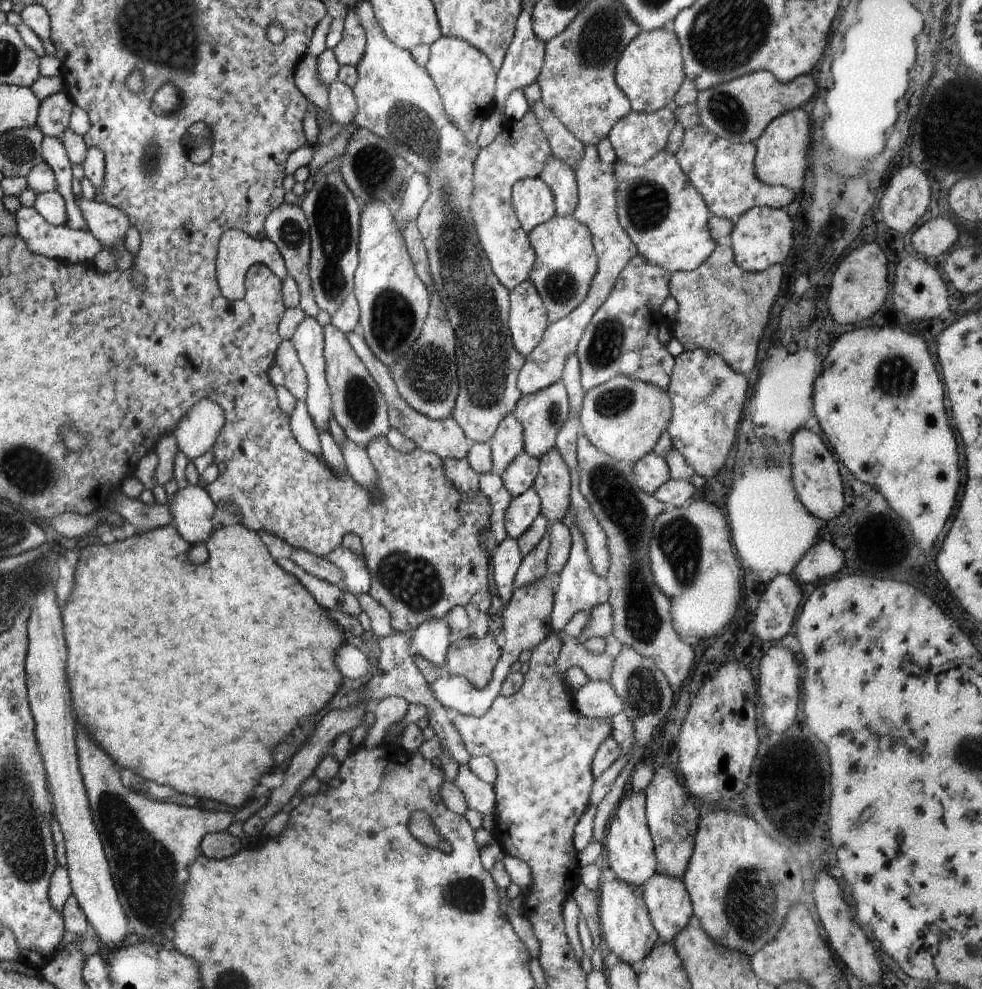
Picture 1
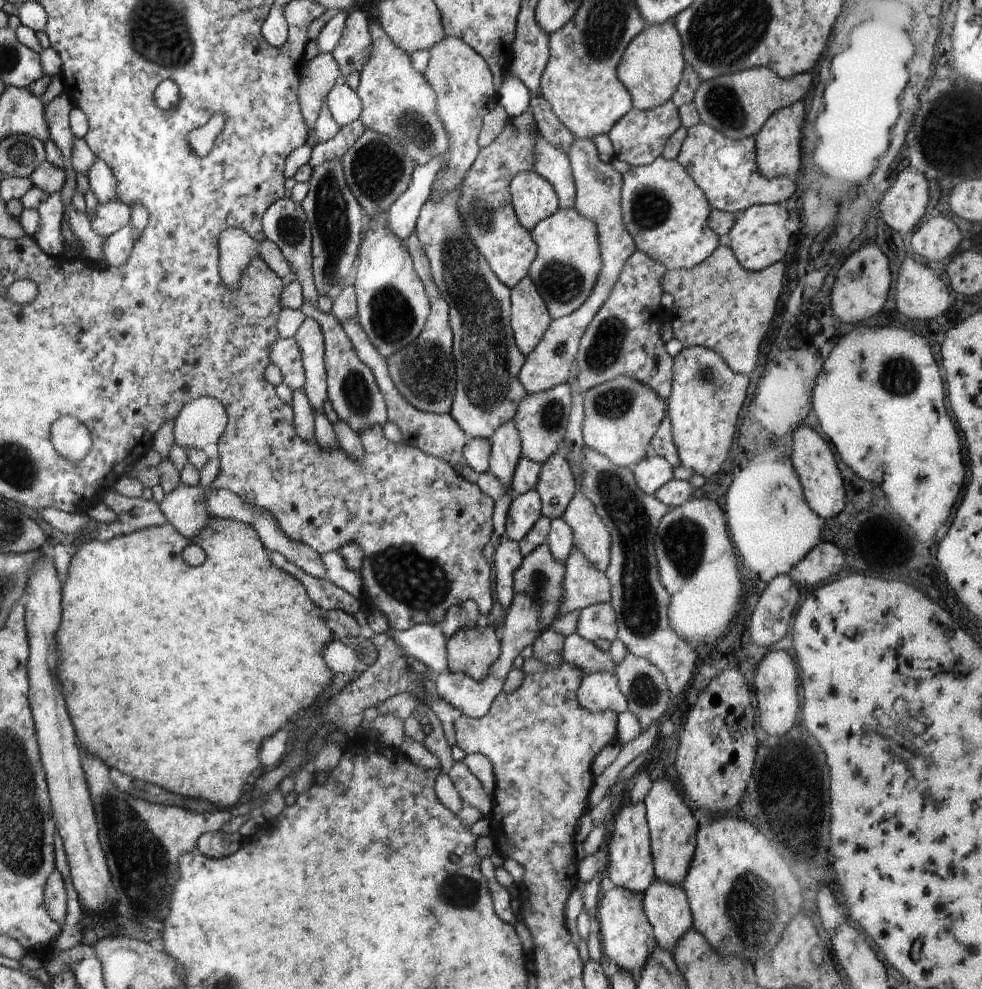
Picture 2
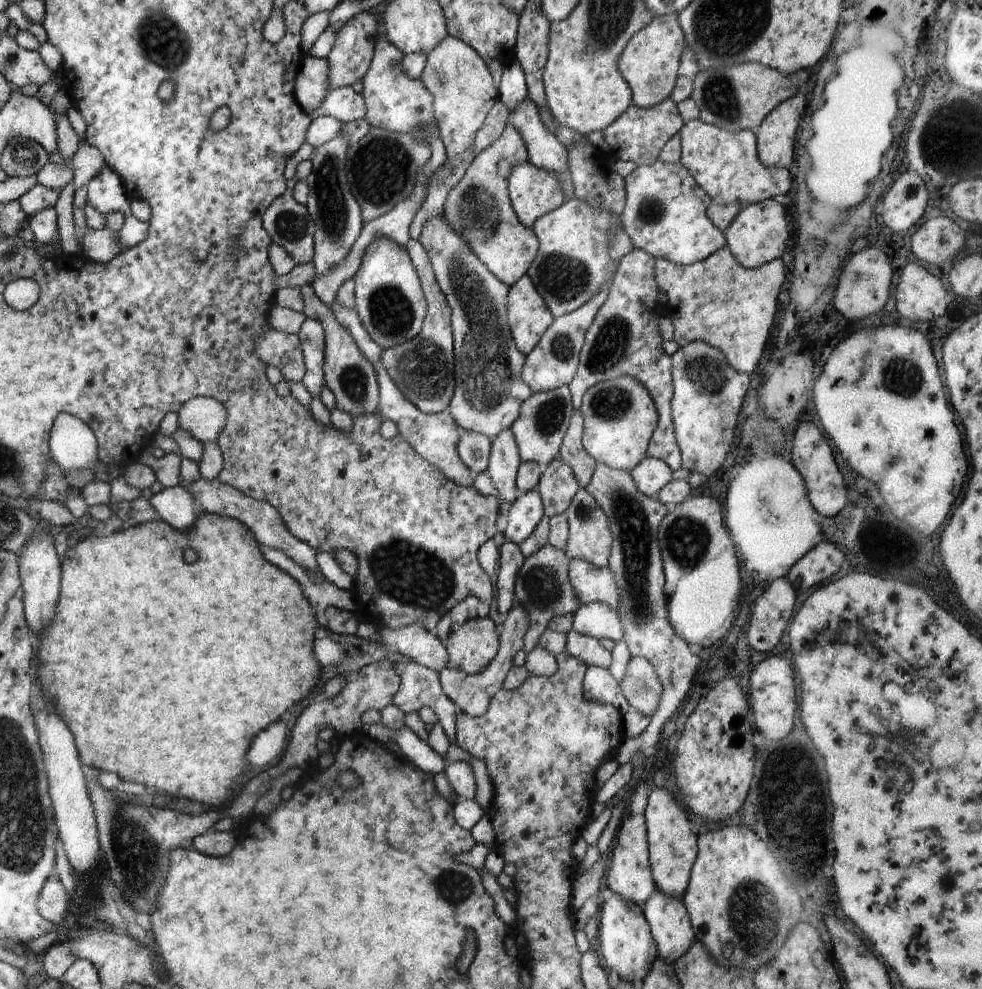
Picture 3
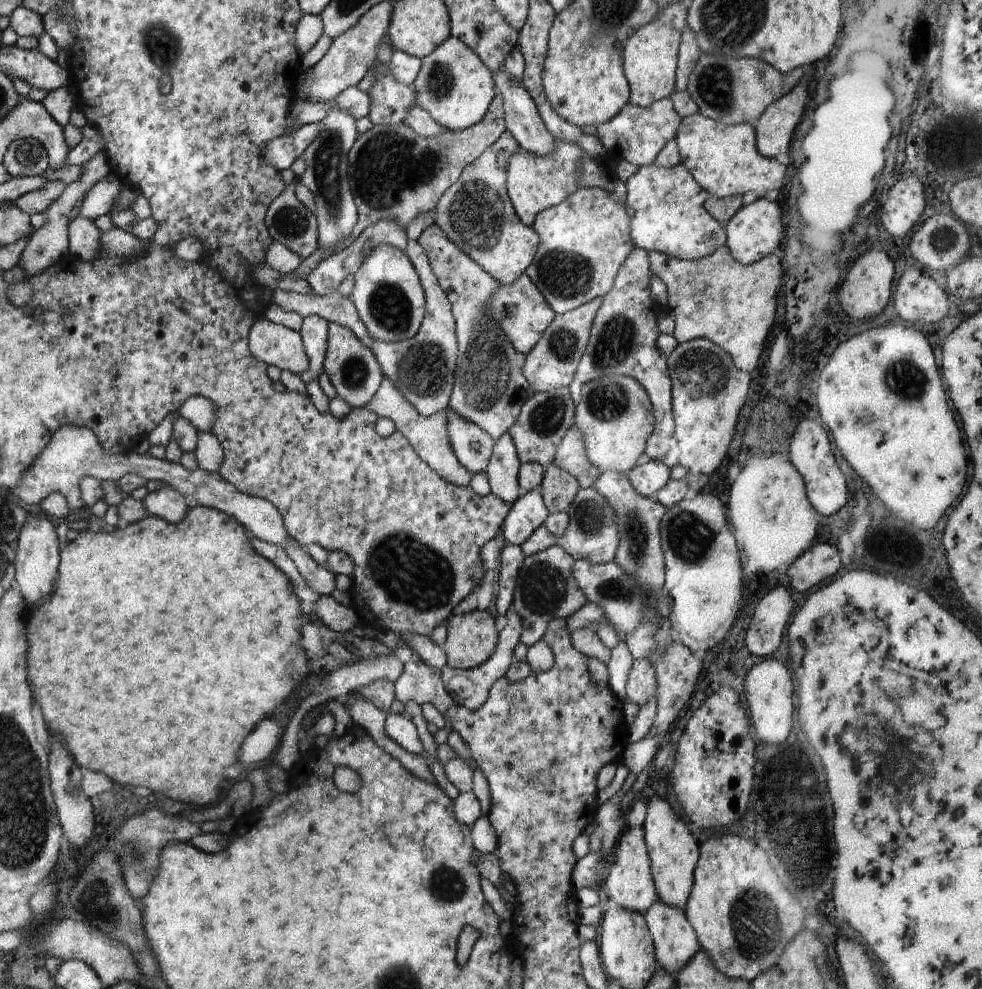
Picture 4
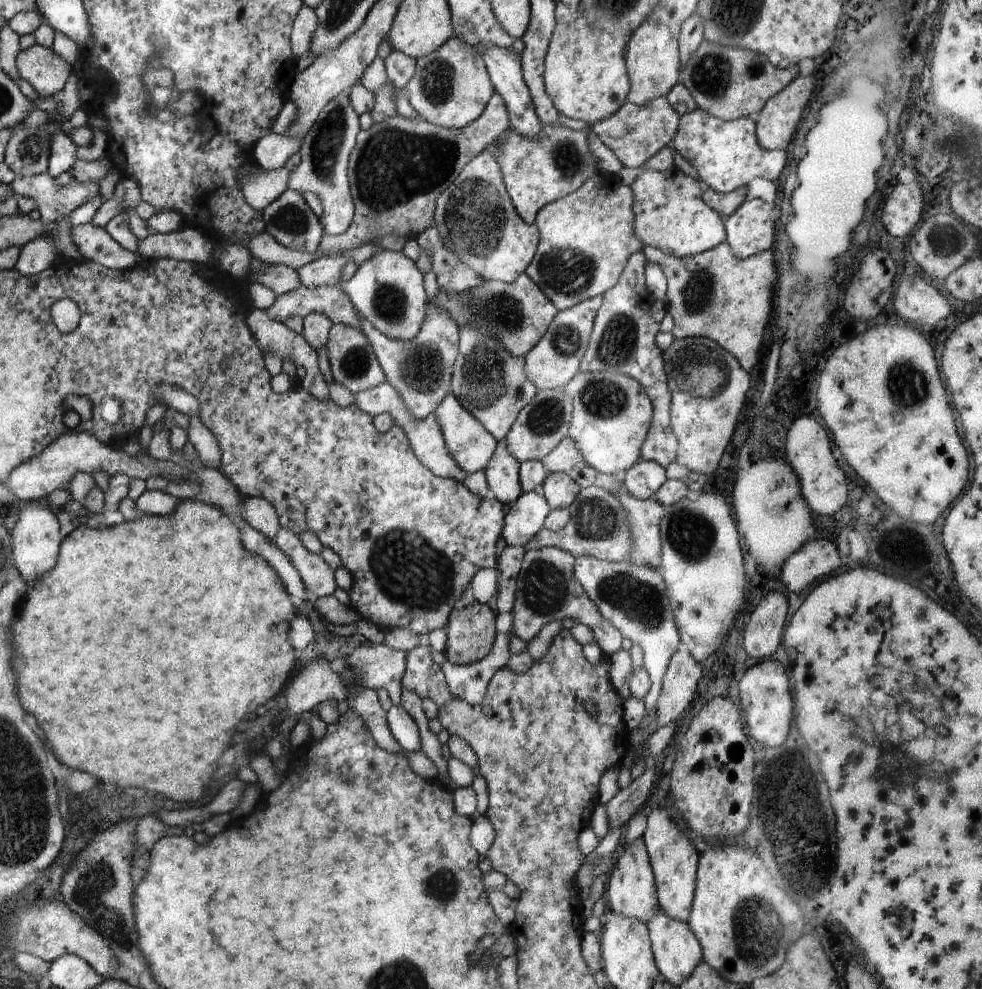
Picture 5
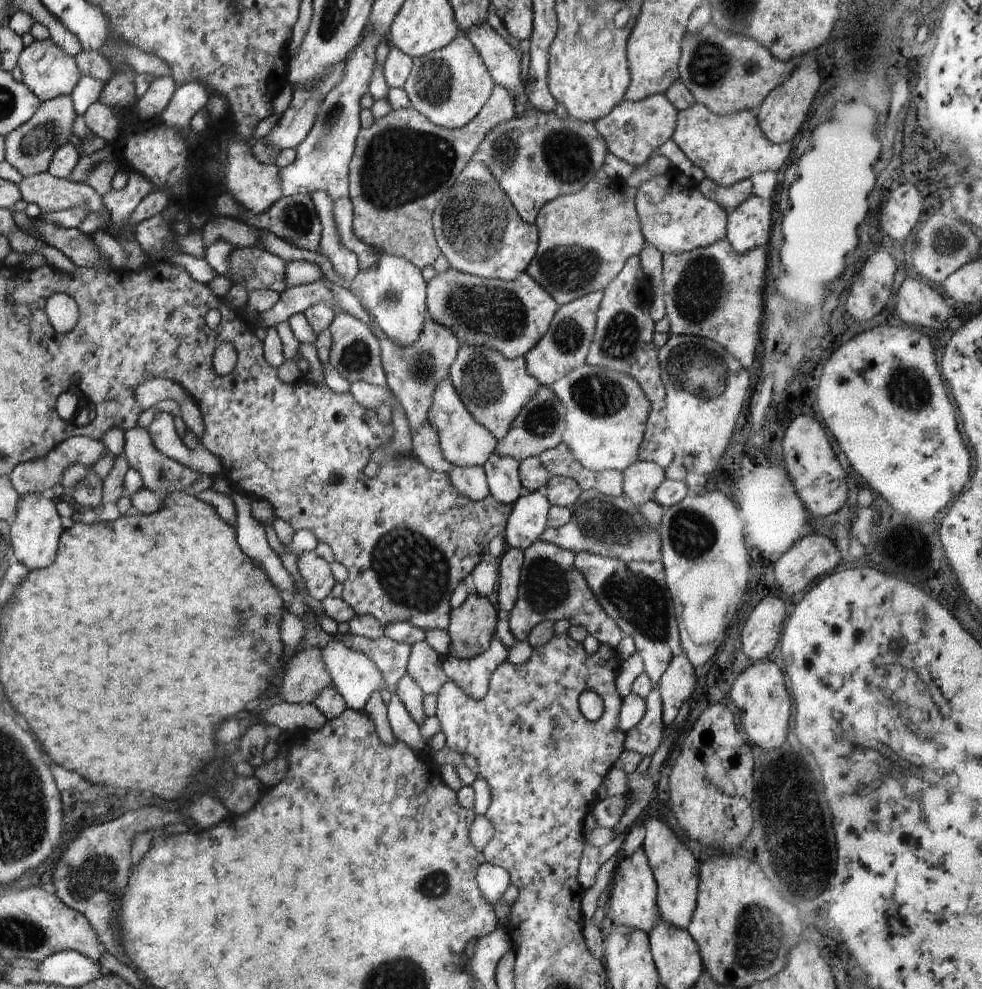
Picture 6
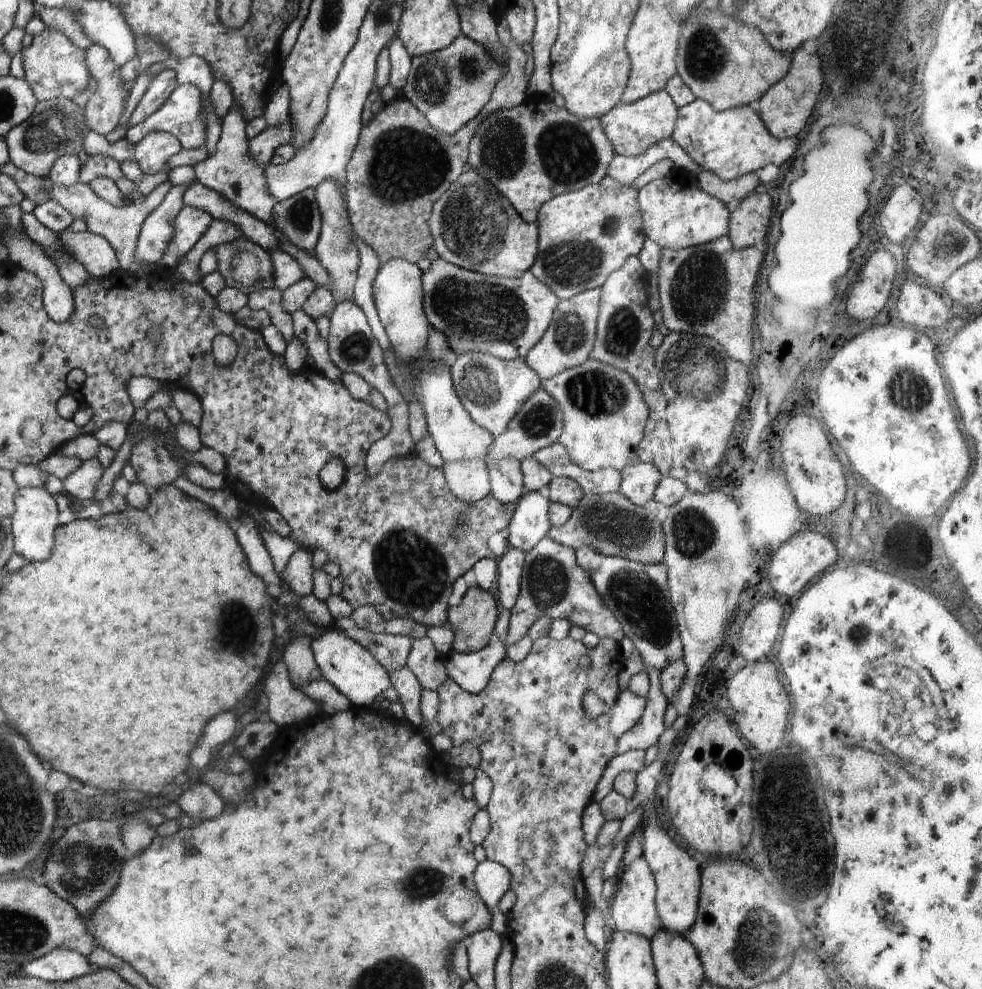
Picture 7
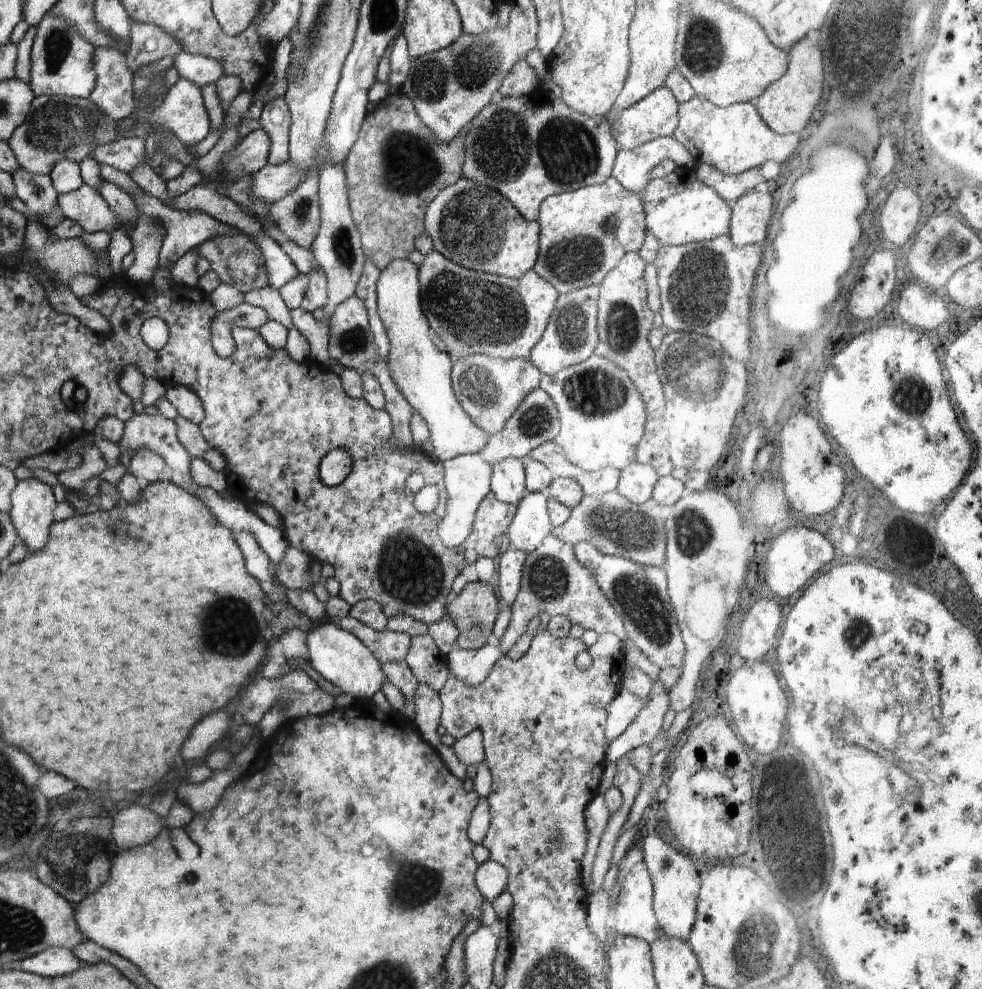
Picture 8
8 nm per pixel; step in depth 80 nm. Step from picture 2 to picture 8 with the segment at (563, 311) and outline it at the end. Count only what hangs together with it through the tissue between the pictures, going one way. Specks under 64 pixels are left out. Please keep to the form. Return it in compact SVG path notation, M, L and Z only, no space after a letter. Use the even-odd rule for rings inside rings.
M612 175L602 184L594 184L545 198L539 208L537 221L540 227L539 253L533 269L560 295L585 286L599 285L604 276L627 252L637 253L640 250L648 233L640 196L627 191Z

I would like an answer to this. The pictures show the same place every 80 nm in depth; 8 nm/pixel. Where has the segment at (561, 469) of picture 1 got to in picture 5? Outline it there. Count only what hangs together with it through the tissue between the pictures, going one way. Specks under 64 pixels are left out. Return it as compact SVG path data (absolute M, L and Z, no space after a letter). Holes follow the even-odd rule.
M547 473L540 490L545 496L550 510L570 509L581 489L579 484L564 473Z

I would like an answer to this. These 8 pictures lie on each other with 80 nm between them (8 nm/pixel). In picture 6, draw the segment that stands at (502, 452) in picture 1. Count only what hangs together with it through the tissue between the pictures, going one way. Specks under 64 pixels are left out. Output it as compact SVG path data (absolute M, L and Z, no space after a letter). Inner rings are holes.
M494 451L482 467L487 476L489 491L496 502L512 505L520 498L520 495L525 492L519 477L519 461L515 458L511 456L500 456Z

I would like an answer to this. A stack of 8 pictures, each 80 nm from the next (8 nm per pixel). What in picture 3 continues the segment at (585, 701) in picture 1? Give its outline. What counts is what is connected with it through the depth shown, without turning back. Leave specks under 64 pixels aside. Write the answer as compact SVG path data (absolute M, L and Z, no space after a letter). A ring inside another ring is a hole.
M589 666L583 680L583 695L593 703L614 706L623 714L630 712L629 702L609 669Z

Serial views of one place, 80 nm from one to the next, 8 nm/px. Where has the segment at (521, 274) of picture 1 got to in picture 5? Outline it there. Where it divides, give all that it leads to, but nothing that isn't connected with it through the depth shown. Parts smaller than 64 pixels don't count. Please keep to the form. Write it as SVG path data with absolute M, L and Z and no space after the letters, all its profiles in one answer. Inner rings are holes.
M489 145L468 162L460 171L454 184L451 184L448 190L439 194L436 199L434 220L442 242L452 249L464 264L472 267L485 279L513 283L520 274L525 272L536 254L539 230L535 224L526 224L516 212L503 181L501 166L497 161L498 154L499 148L496 145Z

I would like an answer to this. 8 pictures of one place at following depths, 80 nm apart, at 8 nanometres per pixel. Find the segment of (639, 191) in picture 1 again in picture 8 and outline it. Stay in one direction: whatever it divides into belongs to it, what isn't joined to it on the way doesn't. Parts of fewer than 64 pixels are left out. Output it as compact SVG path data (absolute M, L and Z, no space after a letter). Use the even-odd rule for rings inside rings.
M677 166L671 174L653 179L645 186L641 196L645 227L662 245L685 245L729 234L732 205L700 182L695 171Z

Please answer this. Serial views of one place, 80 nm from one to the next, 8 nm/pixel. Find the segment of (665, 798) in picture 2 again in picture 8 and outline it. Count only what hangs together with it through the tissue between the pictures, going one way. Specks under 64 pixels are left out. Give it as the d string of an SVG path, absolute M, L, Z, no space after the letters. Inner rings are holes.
M656 832L644 837L641 851L653 884L653 909L659 927L667 937L686 941L696 918L700 873L686 854L676 852Z

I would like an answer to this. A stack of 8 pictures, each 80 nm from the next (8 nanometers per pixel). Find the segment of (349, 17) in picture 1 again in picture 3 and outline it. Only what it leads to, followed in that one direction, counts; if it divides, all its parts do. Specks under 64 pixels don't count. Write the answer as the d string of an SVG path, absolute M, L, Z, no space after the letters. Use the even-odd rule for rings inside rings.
M364 11L353 16L337 30L337 39L327 56L329 62L329 90L334 87L350 87L356 80L362 80L374 56L375 42L378 38L377 24L376 16Z

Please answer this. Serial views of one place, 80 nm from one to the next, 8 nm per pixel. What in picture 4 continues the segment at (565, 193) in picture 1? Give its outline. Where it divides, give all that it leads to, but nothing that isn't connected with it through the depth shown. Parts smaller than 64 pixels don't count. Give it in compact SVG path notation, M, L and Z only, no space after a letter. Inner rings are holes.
M503 68L492 74L496 90L501 94L503 100L503 111L507 129L514 135L521 148L526 152L532 153L537 157L551 155L555 151L555 138L546 128L536 108L536 103L533 102L528 91L522 85L514 84L503 71Z

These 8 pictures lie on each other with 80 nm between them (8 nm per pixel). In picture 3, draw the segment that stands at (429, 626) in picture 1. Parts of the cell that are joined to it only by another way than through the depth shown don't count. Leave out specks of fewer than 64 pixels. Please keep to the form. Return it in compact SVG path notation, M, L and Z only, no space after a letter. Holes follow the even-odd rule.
M419 624L399 629L381 627L377 633L379 642L388 650L400 652L423 667L440 672L448 664L449 654L444 643L426 627Z

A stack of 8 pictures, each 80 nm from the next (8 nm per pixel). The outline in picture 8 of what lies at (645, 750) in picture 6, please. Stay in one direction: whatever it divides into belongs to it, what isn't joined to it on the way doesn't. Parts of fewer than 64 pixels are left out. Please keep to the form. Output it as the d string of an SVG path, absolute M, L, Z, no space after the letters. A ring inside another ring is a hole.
M550 534L536 550L527 555L522 567L519 593L511 604L511 619L506 632L500 639L499 647L501 648L501 653L506 655L525 633L529 621L537 614L545 612L551 617L554 615L565 616L572 625L580 625L582 628L592 629L599 635L614 633L625 644L626 666L638 667L653 682L660 679L660 674L663 670L653 662L650 662L648 657L644 656L640 648L635 645L635 642L628 638L624 621L618 616L615 608L612 608L610 601L600 590L594 573L578 562L573 547L570 543ZM668 692L650 695L646 705L637 714L634 722L630 724L618 738L609 743L605 762L618 762L624 755L630 753L638 746L650 744L661 732L663 718L670 708Z

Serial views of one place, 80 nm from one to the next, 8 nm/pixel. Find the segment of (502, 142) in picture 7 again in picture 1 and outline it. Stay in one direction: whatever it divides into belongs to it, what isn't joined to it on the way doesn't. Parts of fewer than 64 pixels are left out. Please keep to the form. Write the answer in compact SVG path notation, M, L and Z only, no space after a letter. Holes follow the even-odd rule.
M539 176L526 177L516 181L511 188L511 199L517 219L528 235L533 228L556 215L552 191Z

